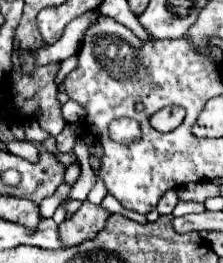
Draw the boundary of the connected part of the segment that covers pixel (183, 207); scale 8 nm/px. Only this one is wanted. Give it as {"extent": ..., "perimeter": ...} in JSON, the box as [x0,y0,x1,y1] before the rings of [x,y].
{"extent":[174,202,204,216],"perimeter":[[[178,202],[176,208],[174,208],[174,216],[184,216],[184,214],[190,214],[190,212],[204,212],[204,204],[198,204],[198,202]]]}

